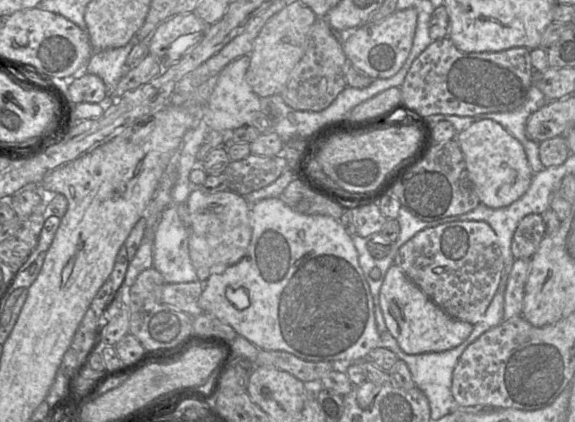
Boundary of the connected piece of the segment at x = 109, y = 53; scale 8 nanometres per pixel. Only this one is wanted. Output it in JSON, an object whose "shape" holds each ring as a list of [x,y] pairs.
{"shape":[[[134,36],[122,47],[94,51],[84,65],[85,72],[97,75],[103,80],[107,95],[113,94],[121,77],[131,69],[127,67],[126,59],[138,42]]]}

